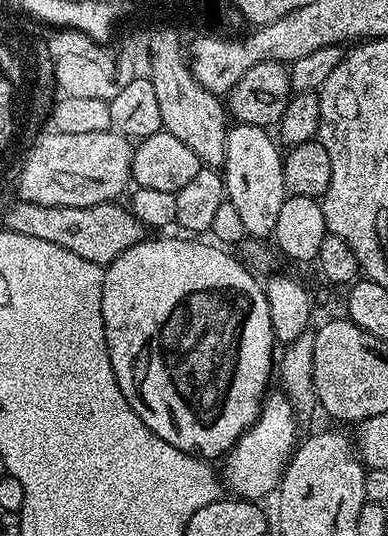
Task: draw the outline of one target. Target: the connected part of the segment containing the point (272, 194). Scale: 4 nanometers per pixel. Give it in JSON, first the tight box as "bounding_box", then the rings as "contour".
{"bounding_box":[226,123,288,238],"contour":[[[235,123],[226,133],[226,199],[236,206],[246,235],[250,238],[266,238],[273,233],[276,214],[280,214],[280,206],[284,206],[288,195],[282,169],[284,156],[281,151],[278,153],[279,145],[270,134],[267,129],[255,124],[240,123]]]}

